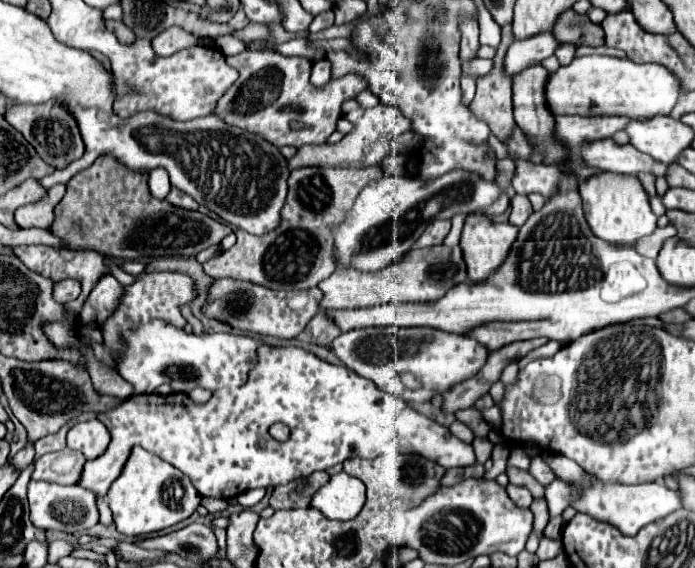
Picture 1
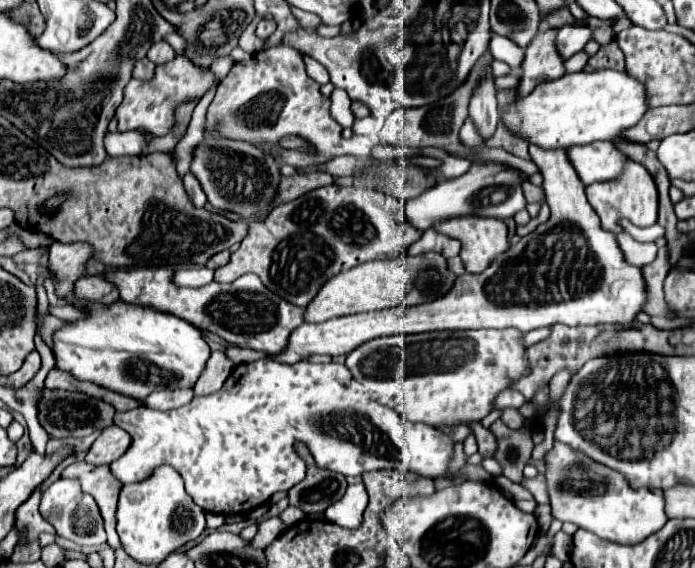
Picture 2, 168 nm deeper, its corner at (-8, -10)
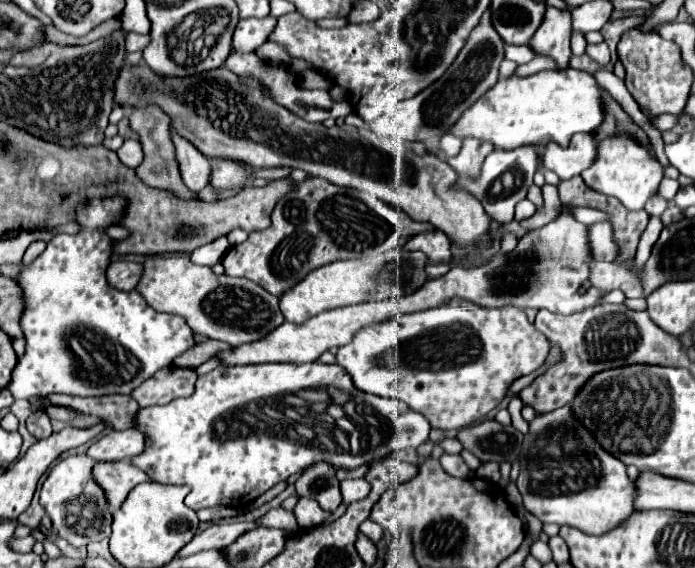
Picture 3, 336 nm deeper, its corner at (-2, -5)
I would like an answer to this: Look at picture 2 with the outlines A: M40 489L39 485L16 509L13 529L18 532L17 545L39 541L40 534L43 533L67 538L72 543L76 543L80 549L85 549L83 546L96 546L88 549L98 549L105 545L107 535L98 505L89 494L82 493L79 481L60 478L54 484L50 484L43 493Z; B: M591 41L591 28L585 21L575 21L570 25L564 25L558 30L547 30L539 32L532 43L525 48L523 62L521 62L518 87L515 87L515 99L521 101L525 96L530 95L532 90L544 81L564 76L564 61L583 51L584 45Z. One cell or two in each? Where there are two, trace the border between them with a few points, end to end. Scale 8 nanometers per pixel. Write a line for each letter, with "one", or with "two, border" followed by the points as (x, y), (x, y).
A: two, border (42, 493), (38, 511), (56, 533)
B: two, border (557, 30), (554, 35), (554, 50), (563, 61)

